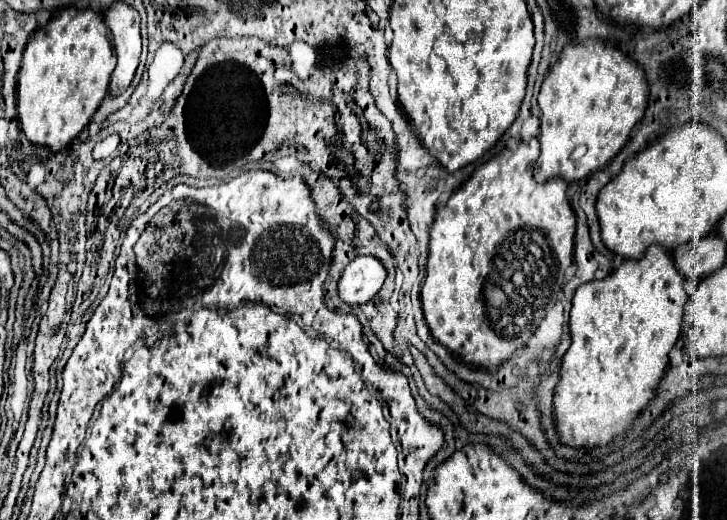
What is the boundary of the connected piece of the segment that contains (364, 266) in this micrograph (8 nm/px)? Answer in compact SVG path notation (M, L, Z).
M357 255L339 279L339 297L349 305L367 303L377 295L387 279L387 269L375 257Z

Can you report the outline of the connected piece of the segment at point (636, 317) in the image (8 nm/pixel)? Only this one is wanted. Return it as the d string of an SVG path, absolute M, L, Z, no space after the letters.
M651 245L645 255L641 259L625 259L621 263L621 267L617 267L615 271L611 271L611 275L607 275L607 279L601 279L599 283L583 283L583 287L577 287L575 297L573 297L573 307L571 307L571 347L563 357L561 363L561 379L559 385L555 389L555 417L557 417L557 431L561 435L561 441L573 447L597 447L597 445L605 445L611 439L615 439L619 433L623 433L627 429L627 425L631 423L631 419L647 405L647 401L655 395L655 389L659 385L659 379L663 377L663 371L669 363L669 351L675 345L679 331L681 331L681 313L683 313L683 305L687 301L687 293L683 289L683 275L679 273L679 269L673 263L673 257L667 253L667 249L663 249L661 245Z

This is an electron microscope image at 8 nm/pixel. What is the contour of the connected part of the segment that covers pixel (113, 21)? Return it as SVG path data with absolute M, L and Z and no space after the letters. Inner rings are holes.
M113 1L105 11L105 23L113 35L113 47L117 55L117 67L111 75L109 89L113 93L123 93L137 69L141 55L141 35L139 35L139 11L123 1Z

